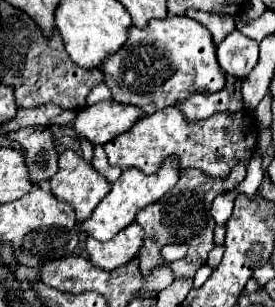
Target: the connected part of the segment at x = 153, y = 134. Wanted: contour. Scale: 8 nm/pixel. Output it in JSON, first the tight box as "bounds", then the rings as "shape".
{"bounds":[103,107,257,179],"shape":[[[167,107],[163,111],[157,111],[155,115],[147,115],[143,117],[139,123],[135,123],[135,127],[127,133],[121,133],[119,137],[115,137],[113,141],[109,141],[107,145],[103,145],[105,153],[107,153],[107,159],[111,165],[119,165],[121,169],[127,169],[127,167],[137,167],[141,169],[143,173],[155,173],[163,161],[167,157],[177,157],[179,159],[179,167],[181,169],[199,169],[203,171],[205,175],[213,177],[213,179],[227,179],[231,169],[237,165],[237,163],[245,163],[249,165],[249,161],[253,159],[255,155],[255,147],[257,147],[257,125],[255,125],[255,119],[251,115],[251,111],[247,109],[241,109],[241,111],[235,111],[235,113],[229,113],[229,111],[223,111],[223,113],[215,113],[211,115],[209,119],[203,119],[203,121],[187,121],[185,115],[177,109],[177,107]]]}

